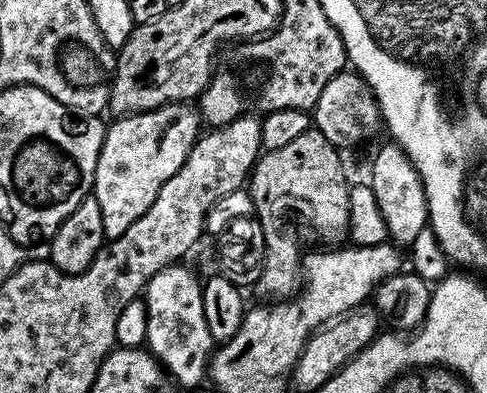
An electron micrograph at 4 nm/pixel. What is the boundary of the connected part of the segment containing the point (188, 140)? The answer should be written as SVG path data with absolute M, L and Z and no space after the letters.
M164 107L156 112L118 116L114 125L106 128L105 142L96 161L91 195L99 205L103 236L108 240L123 235L147 211L163 183L177 173L189 153L195 132L189 125L169 129L169 111Z

